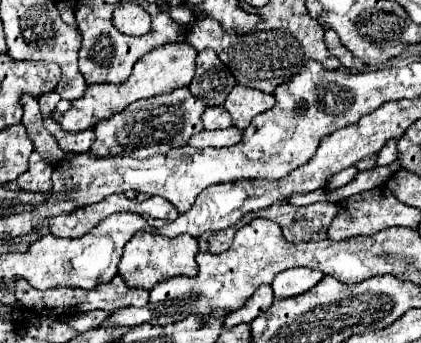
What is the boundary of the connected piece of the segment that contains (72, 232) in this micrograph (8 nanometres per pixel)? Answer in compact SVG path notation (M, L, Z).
M125 194L109 196L101 200L99 204L89 204L83 208L77 208L71 214L59 214L49 220L51 234L57 238L81 238L83 234L91 232L101 220L115 212L137 212L137 214L149 214L155 212L157 198L149 198L147 202L135 202L129 200Z

